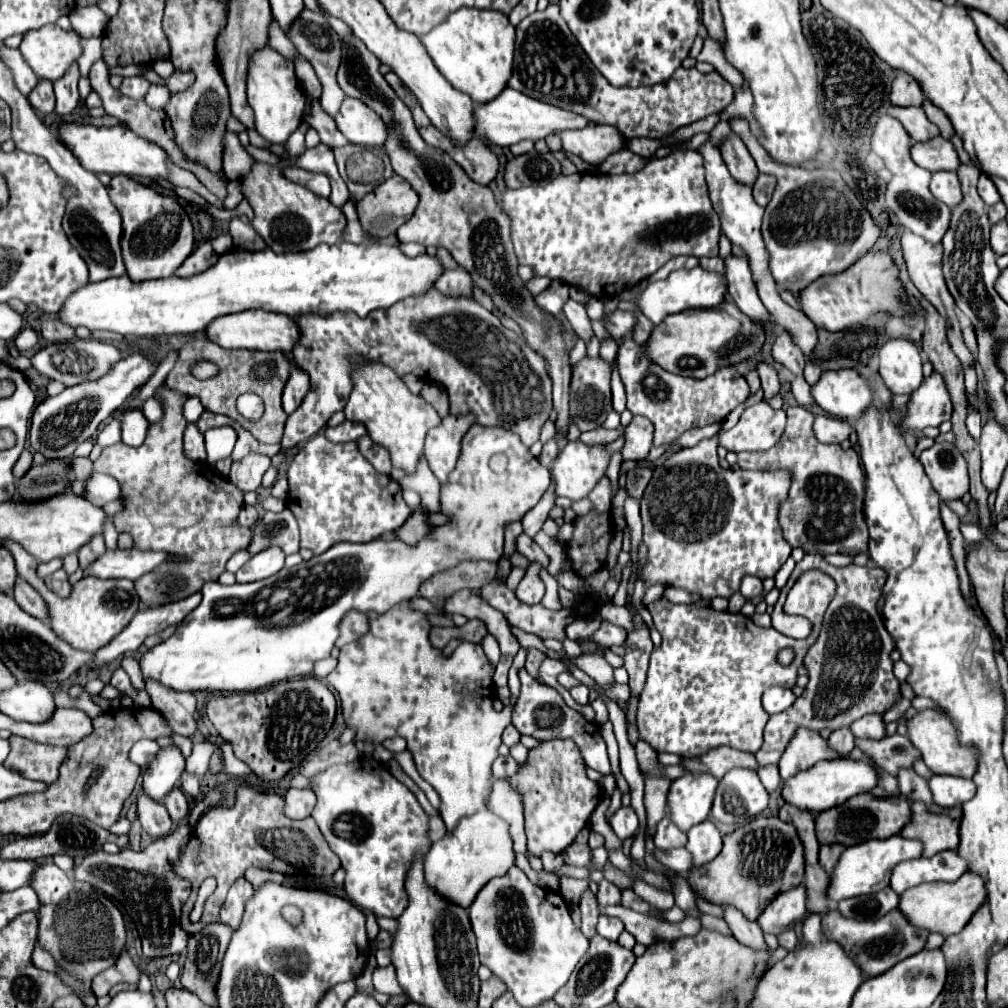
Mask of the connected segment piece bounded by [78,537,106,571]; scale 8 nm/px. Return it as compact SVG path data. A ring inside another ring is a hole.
M96 537L96 541L90 541L88 545L84 545L84 549L80 549L80 553L78 553L78 557L80 557L80 569L86 571L104 553L106 553L104 537Z

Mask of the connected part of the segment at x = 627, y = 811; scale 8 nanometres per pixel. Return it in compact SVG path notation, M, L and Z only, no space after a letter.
M620 807L610 821L610 827L614 829L618 839L622 839L622 841L634 837L634 833L638 831L638 817L636 817L634 809L632 807Z

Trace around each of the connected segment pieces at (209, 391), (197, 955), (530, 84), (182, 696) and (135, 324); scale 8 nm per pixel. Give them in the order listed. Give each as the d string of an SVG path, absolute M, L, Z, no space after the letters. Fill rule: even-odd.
M196 337L188 341L188 349L184 349L184 357L176 361L174 369L166 377L166 385L170 389L176 389L178 393L186 397L198 397L204 405L204 409L212 413L222 413L238 421L244 429L248 429L260 443L280 443L284 433L284 421L286 413L280 409L280 395L284 389L284 383L288 379L288 357L284 353L264 353L264 351L248 351L248 349L224 349L208 339ZM210 361L218 367L218 375L210 379L196 379L192 375L192 367ZM240 391L252 391L264 401L264 415L258 421L248 421L236 411L236 397Z
M212 923L212 925L206 925L200 933L190 935L190 941L188 941L188 957L186 957L186 963L182 969L180 985L182 985L182 989L194 993L200 1001L204 1001L206 1005L212 1005L212 1007L218 1007L216 985L220 979L222 959L224 959L224 953L228 949L230 937L232 937L232 931L226 925Z
M558 5L546 7L546 11L536 11L528 15L516 27L516 51L514 69L508 79L508 87L526 93L538 101L556 105L566 111L584 115L592 123L612 125L626 139L632 137L652 137L662 139L670 131L690 125L706 115L722 111L734 99L734 87L718 73L700 73L698 69L678 67L676 73L654 87L614 87L602 73L588 61L584 49L568 29L566 21L560 17Z
M154 679L146 681L146 691L152 699L152 707L160 711L166 721L170 721L174 733L192 737L198 731L196 721L192 717L192 713L196 711L196 699L190 691L168 689Z
M340 239L334 245L318 245L300 253L274 253L270 247L262 251L230 251L220 255L218 263L204 273L192 277L168 277L154 281L132 281L128 275L110 277L98 283L88 283L78 289L64 309L60 321L88 329L104 329L120 335L156 337L156 335L192 335L204 331L214 319L248 311L264 309L288 313L290 317L316 313L320 317L334 311L352 311L366 317L374 309L386 309L414 293L424 293L442 273L436 257L418 255L406 257L394 245L348 243Z

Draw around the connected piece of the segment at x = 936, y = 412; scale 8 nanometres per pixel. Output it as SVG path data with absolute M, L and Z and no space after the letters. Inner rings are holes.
M932 373L910 395L906 409L898 415L898 429L902 435L924 431L926 427L940 427L952 415L952 403L946 385L938 373Z

